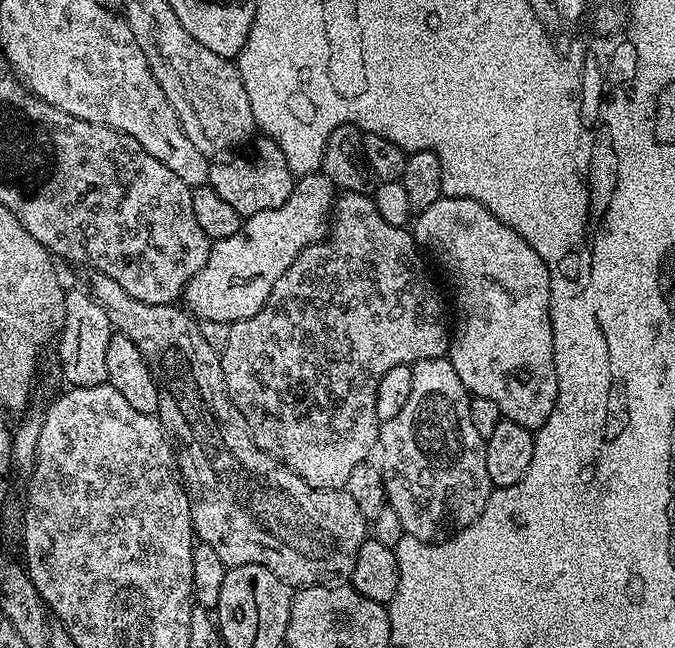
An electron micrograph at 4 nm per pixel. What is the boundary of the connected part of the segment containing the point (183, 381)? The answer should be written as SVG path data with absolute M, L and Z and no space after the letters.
M89 271L87 291L106 310L113 329L130 338L147 362L158 386L158 415L178 449L178 471L192 503L192 531L199 543L211 546L228 568L243 564L266 566L282 582L299 590L313 584L339 585L352 579L358 546L370 528L354 498L339 488L315 488L294 474L285 464L263 452L246 426L246 418L234 406L224 385L220 353L202 338L199 323L176 304L138 302L114 278Z

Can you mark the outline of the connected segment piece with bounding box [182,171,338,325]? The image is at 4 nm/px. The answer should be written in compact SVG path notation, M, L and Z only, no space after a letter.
M323 171L299 177L292 185L290 198L282 206L247 217L238 234L213 243L206 266L184 288L182 300L187 311L200 320L227 325L258 314L266 298L270 298L274 282L290 270L290 262L306 246L317 244L328 235L337 199L338 189Z

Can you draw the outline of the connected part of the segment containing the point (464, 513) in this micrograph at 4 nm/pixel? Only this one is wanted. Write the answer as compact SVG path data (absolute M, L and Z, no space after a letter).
M439 356L413 364L412 373L414 386L410 386L406 406L402 406L402 411L394 418L380 425L378 467L384 476L387 507L398 514L404 535L418 538L424 544L439 544L479 518L494 486L490 482L490 474L486 474L486 440L478 434L478 430L474 430L474 422L470 418L470 393L462 378L458 378L458 370L454 370L444 356Z

